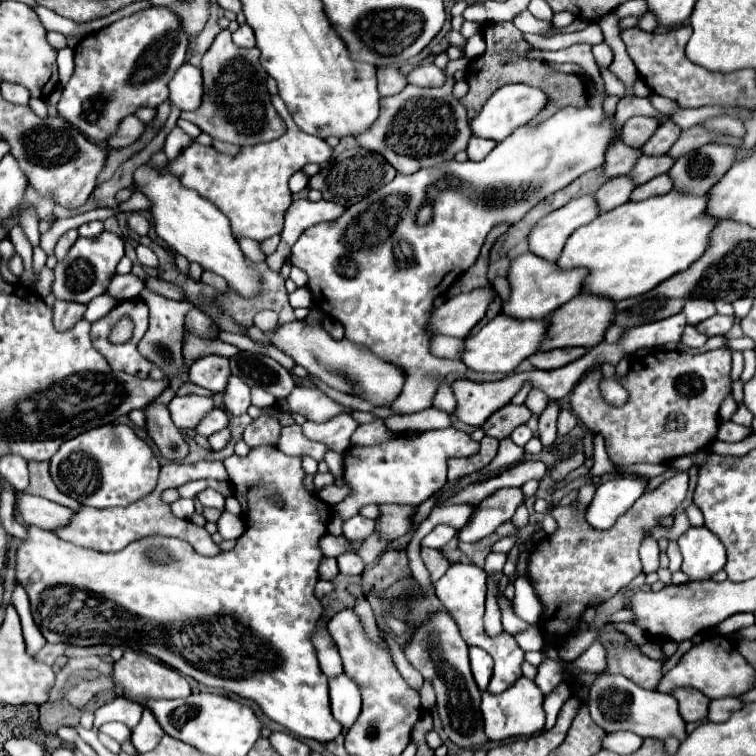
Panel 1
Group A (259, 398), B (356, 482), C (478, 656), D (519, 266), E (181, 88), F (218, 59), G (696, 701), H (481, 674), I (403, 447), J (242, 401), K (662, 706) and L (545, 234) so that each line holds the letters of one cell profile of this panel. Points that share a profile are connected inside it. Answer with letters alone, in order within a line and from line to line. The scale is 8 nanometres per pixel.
A
B I
C H
D
E
F
G
J
K
L

